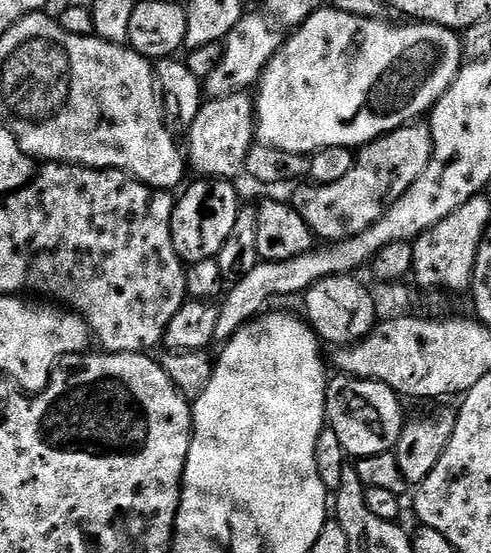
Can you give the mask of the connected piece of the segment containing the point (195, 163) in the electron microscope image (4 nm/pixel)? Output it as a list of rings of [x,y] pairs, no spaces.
[[[248,92],[214,97],[202,104],[199,115],[189,123],[187,165],[201,179],[233,179],[245,168],[245,160],[255,143],[255,101]]]

